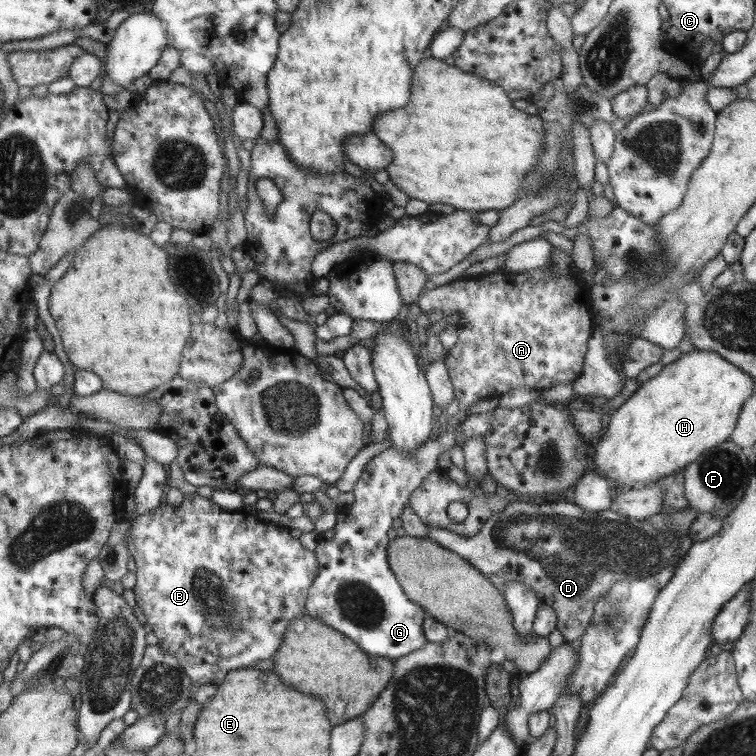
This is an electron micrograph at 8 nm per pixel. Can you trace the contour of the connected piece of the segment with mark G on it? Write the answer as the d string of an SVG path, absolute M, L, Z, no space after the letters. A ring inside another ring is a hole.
M438 438L429 440L414 448L412 453L401 453L397 449L388 448L373 456L361 472L351 492L354 500L347 506L345 514L338 510L334 527L327 532L317 534L317 546L314 549L320 570L316 580L308 591L307 609L309 616L320 620L329 628L344 633L354 641L366 654L381 656L387 659L399 659L424 646L423 622L427 614L424 609L413 602L400 587L399 581L387 568L387 530L391 528L393 518L402 515L402 510L409 503L410 495L425 478L437 469L436 463L443 447L448 446L450 439Z

